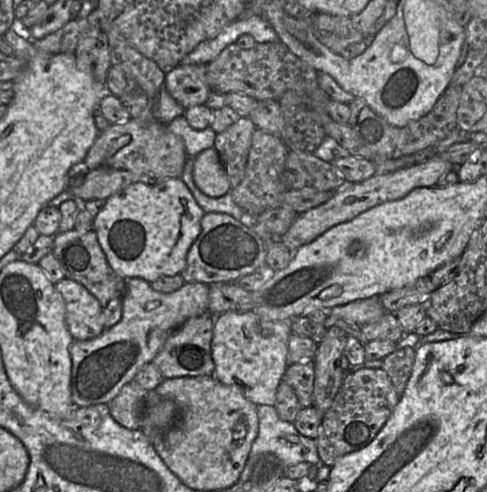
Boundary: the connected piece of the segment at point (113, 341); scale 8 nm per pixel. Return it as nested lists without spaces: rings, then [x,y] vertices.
[[[142,278],[126,279],[121,320],[93,339],[75,340],[69,348],[74,405],[88,407],[114,399],[125,384],[134,381],[143,365],[152,362],[177,327],[191,317],[209,313],[209,288],[205,283],[189,282],[172,293],[160,293]]]

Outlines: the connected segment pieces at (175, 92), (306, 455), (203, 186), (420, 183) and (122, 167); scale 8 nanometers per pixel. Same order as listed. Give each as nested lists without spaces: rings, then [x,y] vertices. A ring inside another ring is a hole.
[[[181,63],[165,73],[164,86],[184,109],[205,105],[211,93],[205,75],[206,65]]]
[[[257,405],[257,415],[259,429],[249,456],[272,453],[284,467],[300,462],[323,464],[317,451],[316,440],[302,436],[293,423],[282,420],[274,406]]]
[[[208,148],[194,157],[193,180],[201,192],[210,197],[230,193],[229,177],[214,148]]]
[[[433,156],[398,170],[375,173],[362,182],[348,183],[335,189],[327,202],[303,213],[297,213],[297,217],[279,240],[291,252],[295,252],[300,246],[312,242],[331,227],[347,222],[376,205],[402,199],[415,188],[434,187],[440,176],[453,169],[456,169],[456,166],[439,156]]]
[[[133,119],[111,124],[100,132],[89,149],[86,157],[73,165],[68,172],[68,189],[72,194],[85,201],[93,199],[108,199],[118,191],[136,182],[156,183],[168,178],[180,178],[187,160],[183,140],[172,133],[168,126],[154,122],[148,127],[141,126]]]

